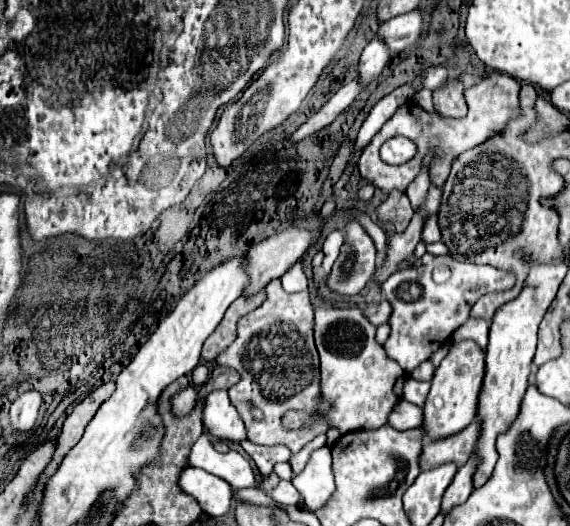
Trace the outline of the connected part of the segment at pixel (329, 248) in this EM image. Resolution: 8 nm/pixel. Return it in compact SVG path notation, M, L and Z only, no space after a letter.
M332 231L324 243L322 243L322 251L324 251L324 261L322 261L322 271L328 275L332 271L334 261L340 255L340 247L344 243L344 233L342 231Z

